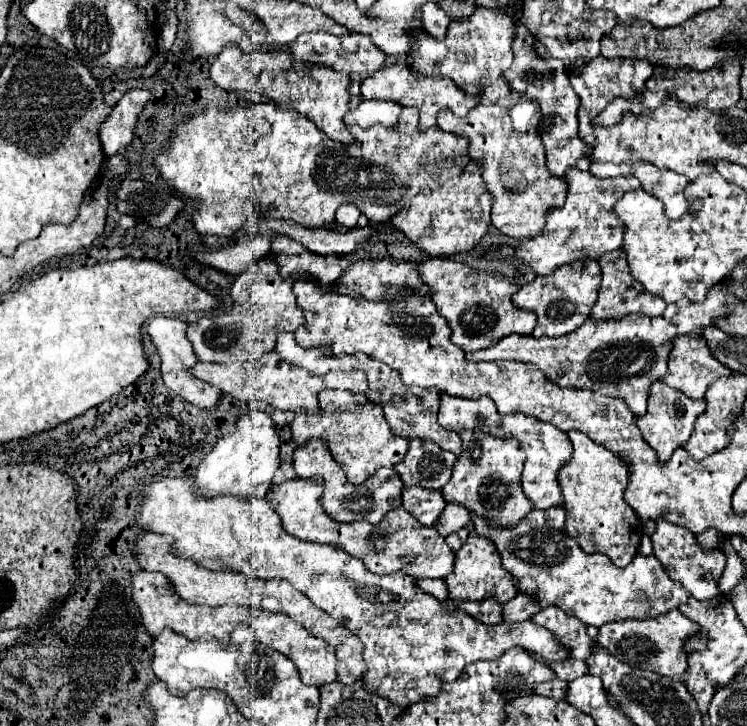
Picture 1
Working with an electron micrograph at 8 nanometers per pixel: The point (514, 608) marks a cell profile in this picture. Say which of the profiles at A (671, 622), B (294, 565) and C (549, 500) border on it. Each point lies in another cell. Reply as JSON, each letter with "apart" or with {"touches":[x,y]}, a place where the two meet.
{"A":"apart","B":{"touches":[515,621]},"C":"apart"}

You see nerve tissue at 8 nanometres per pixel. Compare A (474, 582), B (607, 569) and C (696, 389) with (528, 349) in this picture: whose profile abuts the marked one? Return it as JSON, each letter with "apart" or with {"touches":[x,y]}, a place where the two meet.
{"A":"apart","B":"apart","C":{"touches":[671,349]}}

